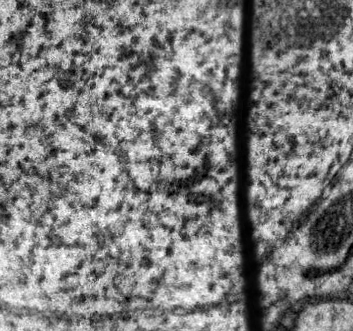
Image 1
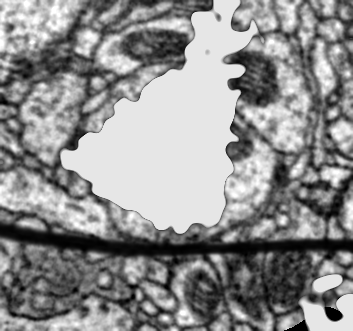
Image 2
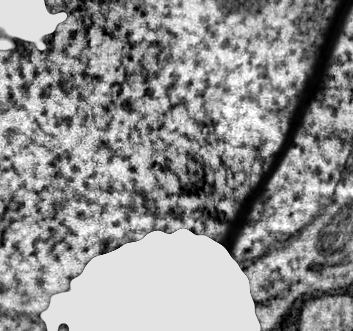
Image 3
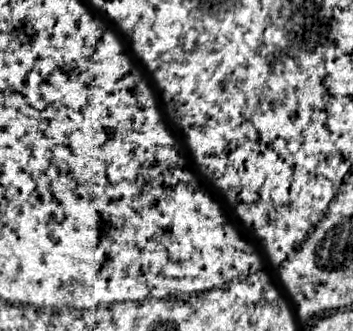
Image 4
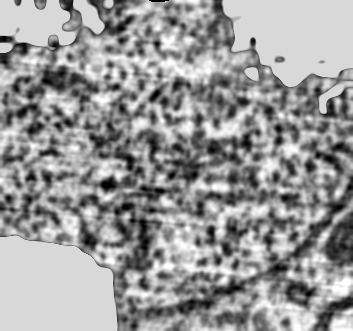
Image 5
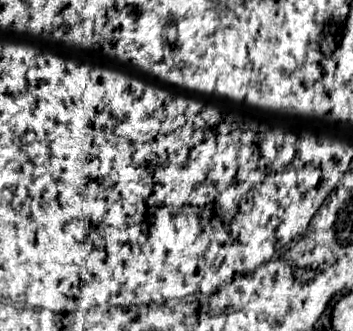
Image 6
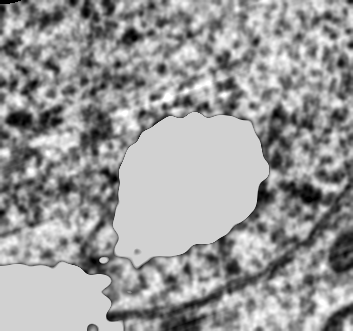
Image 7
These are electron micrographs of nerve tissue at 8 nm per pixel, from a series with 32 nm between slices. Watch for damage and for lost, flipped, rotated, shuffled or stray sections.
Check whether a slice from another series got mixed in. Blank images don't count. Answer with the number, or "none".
2

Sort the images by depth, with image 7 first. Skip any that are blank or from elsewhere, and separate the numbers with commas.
7, 6, 5, 4, 3, 1

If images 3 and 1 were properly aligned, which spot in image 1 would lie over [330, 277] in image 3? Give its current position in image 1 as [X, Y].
[329, 284]

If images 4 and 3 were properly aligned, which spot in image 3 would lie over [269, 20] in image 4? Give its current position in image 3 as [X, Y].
[305, 16]

